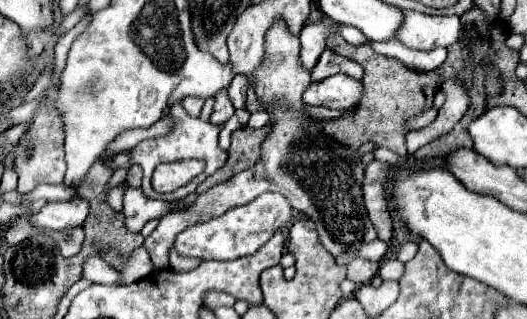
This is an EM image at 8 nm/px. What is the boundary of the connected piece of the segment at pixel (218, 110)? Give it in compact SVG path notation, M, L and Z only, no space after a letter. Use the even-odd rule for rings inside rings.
M225 88L225 90L219 90L219 92L215 94L215 106L213 106L211 122L213 122L213 124L227 122L227 120L233 116L233 112L235 112L235 108L233 108L233 104L229 102L227 88Z

